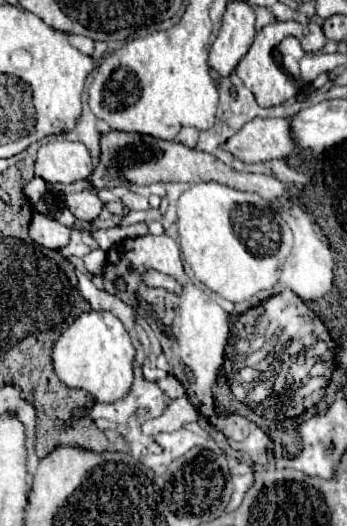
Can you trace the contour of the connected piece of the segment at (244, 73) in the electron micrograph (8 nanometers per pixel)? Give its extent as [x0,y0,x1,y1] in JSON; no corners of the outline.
[236,21,328,107]

